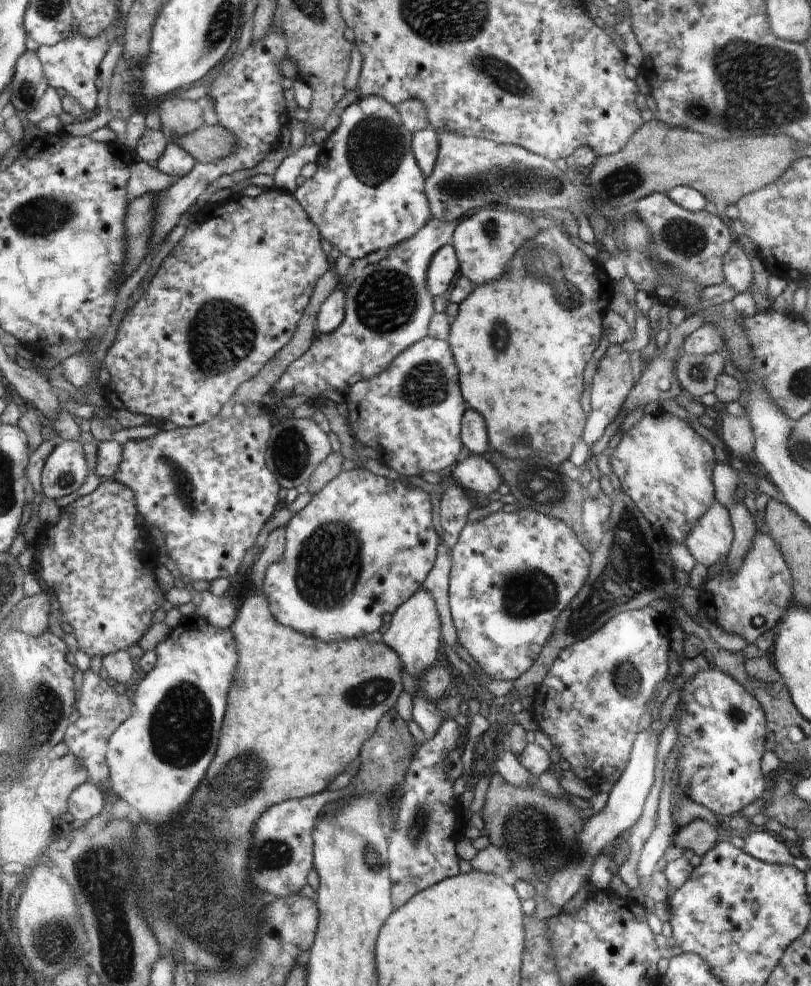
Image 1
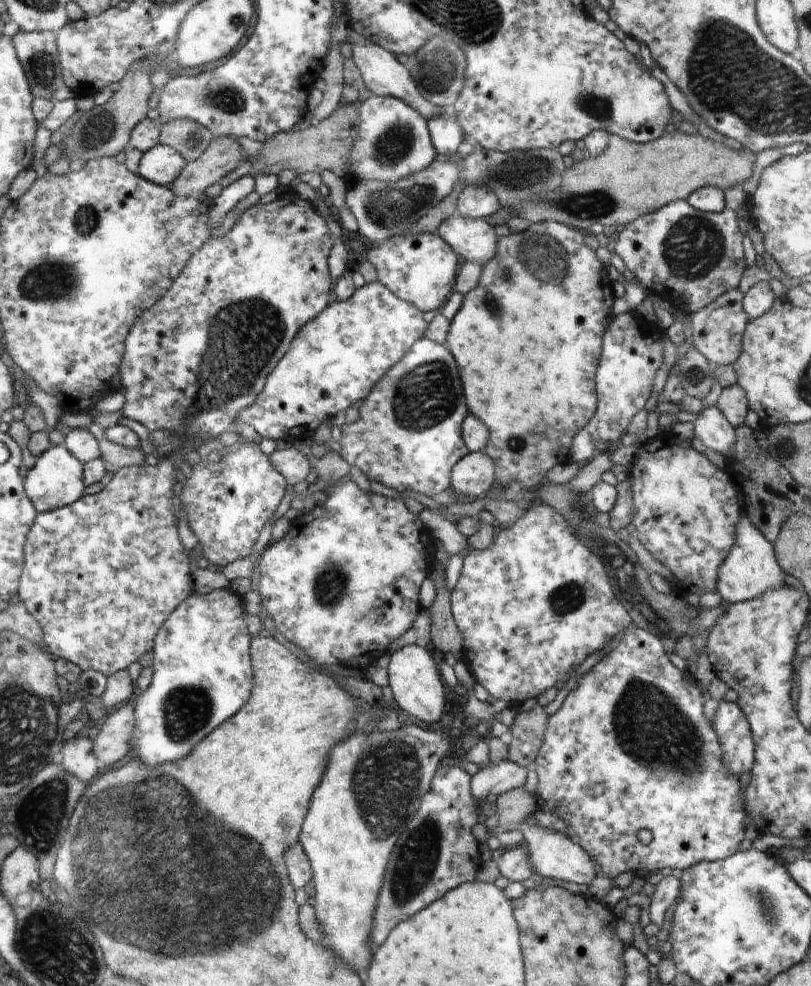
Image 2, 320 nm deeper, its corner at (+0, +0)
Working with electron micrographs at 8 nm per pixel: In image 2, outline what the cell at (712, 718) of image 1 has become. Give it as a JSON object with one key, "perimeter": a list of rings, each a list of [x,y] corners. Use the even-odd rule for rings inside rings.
{"perimeter":[[[721,700],[712,724],[720,742],[724,766],[736,776],[751,772],[756,746],[742,708],[737,703]]]}

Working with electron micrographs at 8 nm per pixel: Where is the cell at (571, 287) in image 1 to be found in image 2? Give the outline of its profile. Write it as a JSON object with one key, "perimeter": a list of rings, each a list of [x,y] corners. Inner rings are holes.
{"perimeter":[[[541,221],[530,224],[522,233],[510,233],[500,237],[496,256],[482,265],[483,270],[479,284],[468,294],[464,295],[462,308],[449,322],[446,346],[454,358],[458,358],[460,378],[464,384],[463,394],[466,394],[466,404],[470,412],[480,418],[489,431],[489,440],[486,448],[482,451],[488,454],[494,462],[496,480],[500,482],[522,482],[526,488],[538,487],[540,480],[546,476],[556,464],[570,464],[570,450],[575,435],[591,421],[597,408],[597,394],[595,390],[595,376],[602,354],[602,344],[606,325],[609,323],[608,312],[618,306],[613,290],[613,272],[602,265],[595,252],[584,244],[585,231],[569,228],[555,221]]]}

